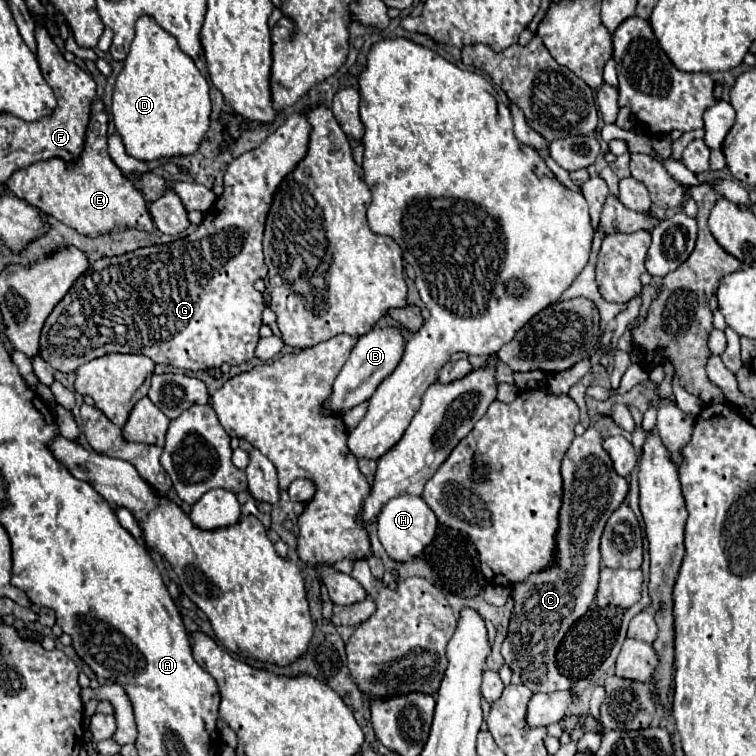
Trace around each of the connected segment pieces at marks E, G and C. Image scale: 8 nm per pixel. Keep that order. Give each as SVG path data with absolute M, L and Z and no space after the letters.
M96 100L92 104L84 150L76 160L66 162L62 158L52 158L30 164L22 170L16 170L4 186L18 198L24 198L30 206L36 206L38 210L54 216L56 220L86 236L120 232L126 226L150 232L154 228L154 222L146 210L144 196L134 190L134 184L126 180L122 170L108 156L106 126L108 114L102 100Z
M294 112L258 148L238 156L224 174L224 194L204 214L204 222L186 238L170 244L138 248L122 256L100 258L90 264L90 274L82 274L74 282L42 328L42 356L52 368L74 372L80 364L110 352L144 354L156 364L180 370L208 370L212 366L218 368L222 362L238 366L254 358L264 310L264 298L254 288L254 282L268 274L262 254L264 222L282 178L306 156L310 130L312 126L304 118L304 112Z
M592 426L582 436L576 436L566 450L562 458L562 478L564 494L558 512L554 566L550 566L550 570L538 570L538 574L530 574L526 582L512 586L514 610L508 636L502 642L504 662L532 692L556 692L572 686L556 668L556 648L568 628L584 616L594 602L602 564L600 536L610 514L624 502L628 492L626 478L614 472L612 460L602 448L602 436Z

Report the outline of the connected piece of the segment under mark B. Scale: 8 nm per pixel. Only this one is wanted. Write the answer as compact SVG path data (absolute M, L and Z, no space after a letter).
M394 326L372 328L370 334L360 336L358 344L350 352L350 358L346 360L344 368L340 370L340 374L334 382L334 390L332 390L332 396L326 402L326 408L332 414L344 414L346 410L358 406L360 402L370 400L370 396L374 394L378 384L394 372L402 354L404 354L404 336L402 336L400 328L394 328Z

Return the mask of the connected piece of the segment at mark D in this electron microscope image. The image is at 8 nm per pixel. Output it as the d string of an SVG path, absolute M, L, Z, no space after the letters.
M146 14L140 16L136 22L136 38L130 44L124 68L116 78L112 100L116 132L120 134L126 152L138 160L158 160L178 154L192 154L198 150L198 144L210 124L210 96L206 78L200 74L194 60L178 48L176 38L162 30L162 26L158 26L158 22Z

